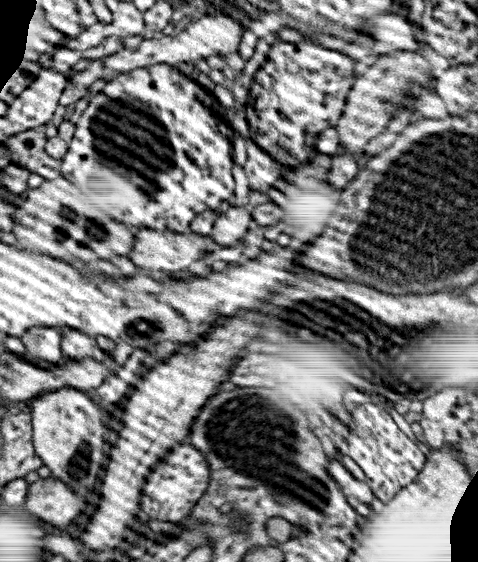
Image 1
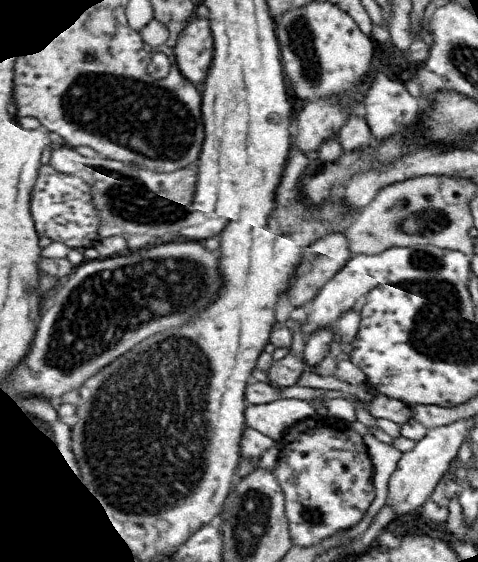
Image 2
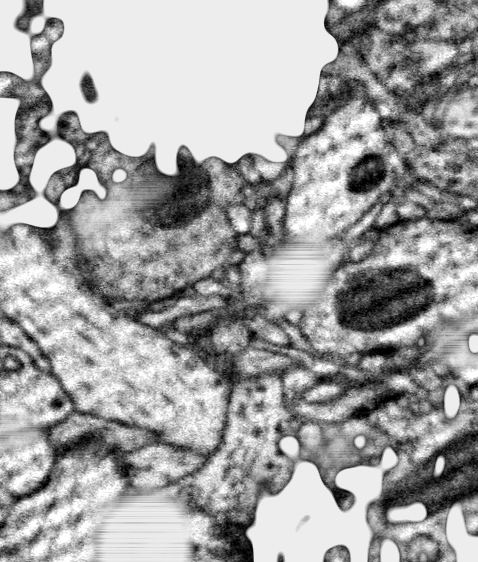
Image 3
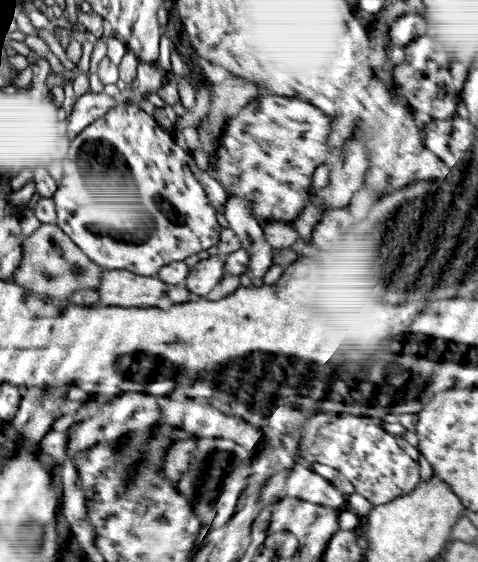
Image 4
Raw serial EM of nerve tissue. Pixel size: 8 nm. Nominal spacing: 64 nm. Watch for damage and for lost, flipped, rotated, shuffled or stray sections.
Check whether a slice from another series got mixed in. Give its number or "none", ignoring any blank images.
3

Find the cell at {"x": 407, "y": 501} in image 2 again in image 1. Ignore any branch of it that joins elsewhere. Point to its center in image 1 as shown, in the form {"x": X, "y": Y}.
{"x": 211, "y": 35}

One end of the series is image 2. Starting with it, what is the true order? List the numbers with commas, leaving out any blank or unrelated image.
2, 1, 4

